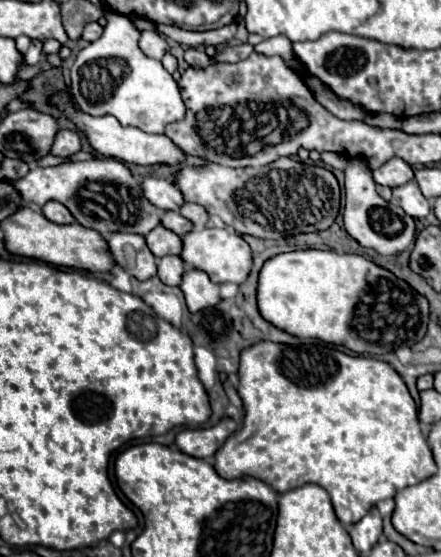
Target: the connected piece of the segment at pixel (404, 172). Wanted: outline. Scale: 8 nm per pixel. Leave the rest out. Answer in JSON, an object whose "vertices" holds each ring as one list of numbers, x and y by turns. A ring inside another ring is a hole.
{"vertices":[[394,157,394,159,386,161,382,167,374,169,374,181,378,185,398,187,398,185,404,185,404,183,408,183,412,179,414,179,412,167,406,161,398,159,398,157]]}

